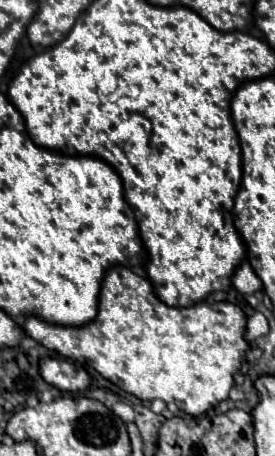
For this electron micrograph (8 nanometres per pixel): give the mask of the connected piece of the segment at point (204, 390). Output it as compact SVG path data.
M124 265L112 267L100 289L98 313L90 323L80 327L56 325L34 315L26 315L20 323L22 331L34 341L42 343L46 349L52 349L68 359L80 361L96 369L104 379L118 385L120 389L136 395L142 401L172 401L188 415L202 415L212 405L228 399L228 391L234 385L232 375L238 371L240 359L244 357L248 343L244 341L246 315L238 305L200 301L190 307L168 307L152 291L150 281L132 273Z

